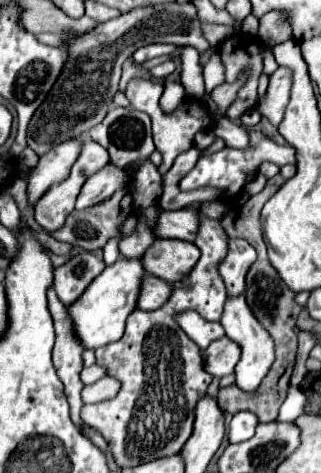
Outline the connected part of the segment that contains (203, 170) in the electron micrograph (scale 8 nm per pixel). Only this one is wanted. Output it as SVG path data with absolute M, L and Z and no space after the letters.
M251 131L251 145L247 149L231 149L225 147L219 153L213 153L209 157L199 157L197 165L181 179L179 187L181 191L189 191L189 189L197 189L201 185L209 185L209 187L219 187L225 193L225 199L237 197L243 191L245 185L245 175L247 173L257 173L257 167L261 161L273 161L275 165L287 165L287 163L295 163L295 149L291 147L281 147L277 143L273 143L269 137L265 137L263 133Z

